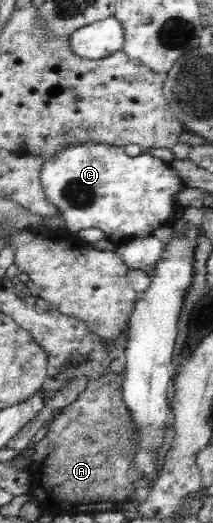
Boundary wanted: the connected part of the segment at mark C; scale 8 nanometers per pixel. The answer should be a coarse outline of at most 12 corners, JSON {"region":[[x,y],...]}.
{"region":[[87,143],[43,162],[48,202],[116,245],[186,209],[174,167]]}

